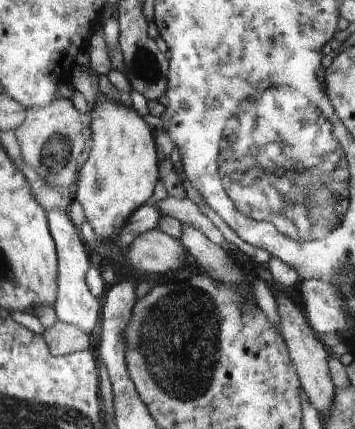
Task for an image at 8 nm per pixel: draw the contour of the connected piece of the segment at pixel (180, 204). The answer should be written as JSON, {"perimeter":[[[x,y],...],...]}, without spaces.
{"perimeter":[[[170,195],[162,201],[157,201],[156,206],[164,215],[171,215],[184,222],[200,228],[213,242],[218,245],[225,242],[223,232],[217,228],[217,224],[201,210],[201,205],[188,197],[179,198]]]}

